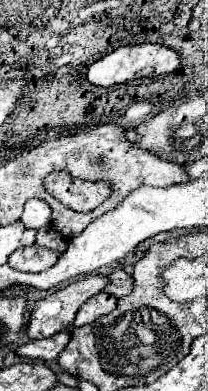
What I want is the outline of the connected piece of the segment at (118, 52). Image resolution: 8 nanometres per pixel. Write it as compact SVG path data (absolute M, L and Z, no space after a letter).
M125 45L101 57L99 61L95 61L87 71L87 79L99 87L111 87L111 85L127 83L139 77L167 75L167 73L173 73L177 67L179 67L179 55L173 49L167 49L163 45Z

